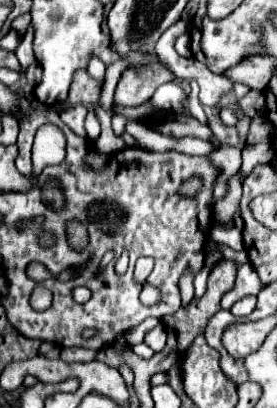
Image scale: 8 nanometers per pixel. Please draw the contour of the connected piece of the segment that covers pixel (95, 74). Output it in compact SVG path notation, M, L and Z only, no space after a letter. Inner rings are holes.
M95 57L95 59L91 59L91 63L89 63L89 67L87 67L87 73L89 73L95 81L103 83L103 79L105 79L105 65Z

